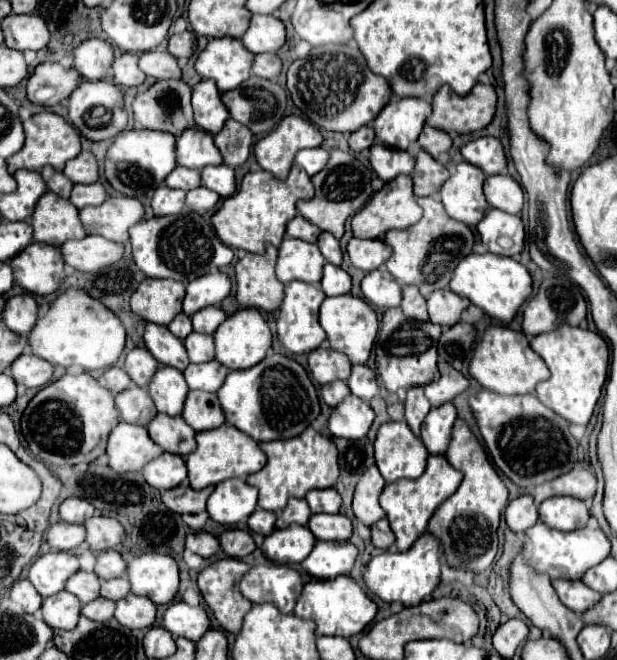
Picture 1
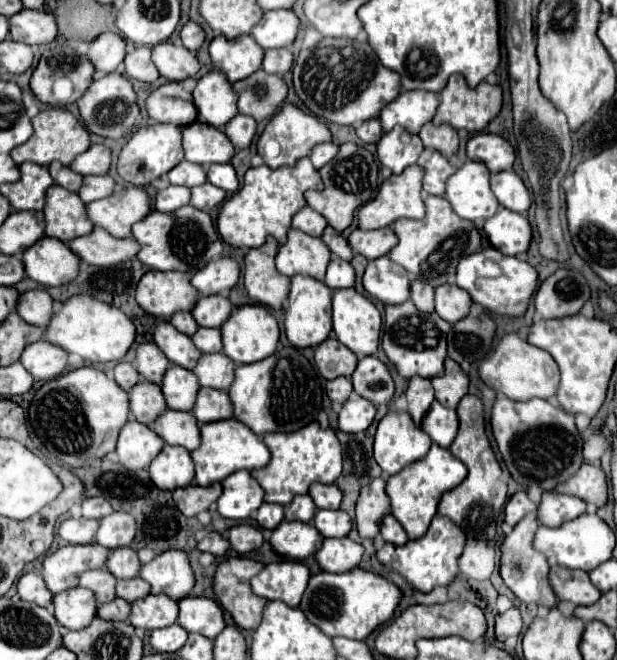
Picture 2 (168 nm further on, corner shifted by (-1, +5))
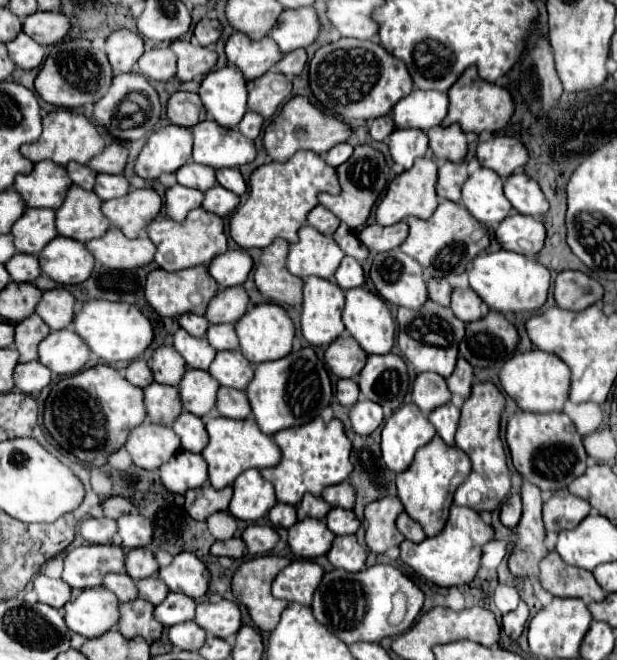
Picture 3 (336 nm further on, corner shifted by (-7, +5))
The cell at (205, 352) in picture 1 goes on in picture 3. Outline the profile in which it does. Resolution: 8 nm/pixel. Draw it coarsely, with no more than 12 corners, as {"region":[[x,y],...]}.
{"region":[[211,324],[207,340],[215,350],[235,350],[233,324]]}

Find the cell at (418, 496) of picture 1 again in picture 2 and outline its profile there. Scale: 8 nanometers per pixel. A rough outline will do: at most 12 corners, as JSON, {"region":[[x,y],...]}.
{"region":[[433,444],[387,480],[391,514],[409,540],[427,532],[441,494],[467,468]]}

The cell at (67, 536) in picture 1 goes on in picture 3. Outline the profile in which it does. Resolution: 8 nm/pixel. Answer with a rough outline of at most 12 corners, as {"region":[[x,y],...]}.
{"region":[[87,518],[79,534],[89,544],[105,544],[117,534],[111,518]]}

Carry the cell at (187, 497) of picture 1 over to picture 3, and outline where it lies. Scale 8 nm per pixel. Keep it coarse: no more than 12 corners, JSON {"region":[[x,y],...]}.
{"region":[[205,484],[185,494],[193,520],[227,510],[233,488]]}

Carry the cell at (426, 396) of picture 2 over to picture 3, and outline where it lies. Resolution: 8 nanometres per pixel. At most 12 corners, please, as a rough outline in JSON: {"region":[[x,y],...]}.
{"region":[[421,372],[413,382],[413,402],[423,414],[451,400],[445,378]]}

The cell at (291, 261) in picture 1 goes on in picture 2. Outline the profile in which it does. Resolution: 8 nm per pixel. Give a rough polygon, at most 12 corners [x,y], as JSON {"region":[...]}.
{"region":[[289,230],[275,264],[283,276],[323,280],[331,252],[321,238]]}

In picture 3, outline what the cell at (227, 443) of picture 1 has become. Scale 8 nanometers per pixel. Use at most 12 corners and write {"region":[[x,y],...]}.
{"region":[[211,418],[201,452],[221,490],[281,450],[253,418]]}

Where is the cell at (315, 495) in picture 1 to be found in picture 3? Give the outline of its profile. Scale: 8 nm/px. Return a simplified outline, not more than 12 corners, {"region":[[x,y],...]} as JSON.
{"region":[[349,482],[329,486],[321,494],[331,506],[353,508]]}

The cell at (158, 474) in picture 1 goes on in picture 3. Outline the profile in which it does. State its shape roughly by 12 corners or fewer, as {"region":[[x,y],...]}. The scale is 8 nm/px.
{"region":[[177,452],[159,468],[169,492],[185,494],[207,482],[201,454]]}

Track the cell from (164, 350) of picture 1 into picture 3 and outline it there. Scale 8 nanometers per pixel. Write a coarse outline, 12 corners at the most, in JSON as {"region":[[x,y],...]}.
{"region":[[183,328],[173,346],[189,368],[207,370],[217,350]]}

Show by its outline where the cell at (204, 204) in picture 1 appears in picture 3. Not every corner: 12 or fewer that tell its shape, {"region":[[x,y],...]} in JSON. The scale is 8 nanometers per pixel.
{"region":[[219,184],[205,192],[203,208],[217,216],[231,214],[239,198]]}

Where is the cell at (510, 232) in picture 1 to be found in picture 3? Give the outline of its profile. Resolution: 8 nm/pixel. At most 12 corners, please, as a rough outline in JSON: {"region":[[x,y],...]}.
{"region":[[513,212],[495,236],[505,250],[535,260],[541,220]]}

